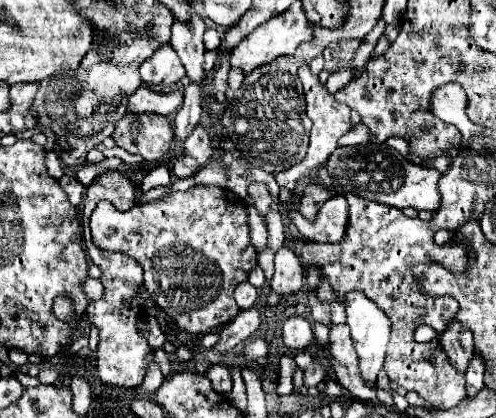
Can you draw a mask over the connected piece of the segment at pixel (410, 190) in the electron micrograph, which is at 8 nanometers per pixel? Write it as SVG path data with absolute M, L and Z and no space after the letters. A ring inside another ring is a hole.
M359 144L359 146L339 146L327 160L325 168L333 178L335 192L347 194L355 192L365 200L389 204L395 208L415 208L415 210L437 210L439 196L439 178L443 176L435 168L425 168L409 164L397 150L379 144ZM349 166L349 168L345 168Z

